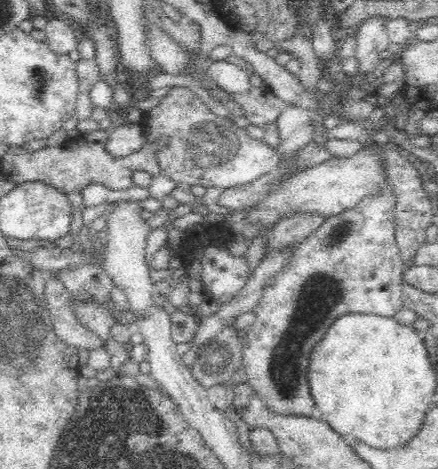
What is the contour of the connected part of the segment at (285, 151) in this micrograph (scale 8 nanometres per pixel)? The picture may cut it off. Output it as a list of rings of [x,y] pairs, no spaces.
[[[289,104],[283,114],[277,120],[277,132],[281,136],[281,154],[291,156],[293,150],[301,148],[303,144],[309,144],[311,138],[311,110],[303,106]]]

